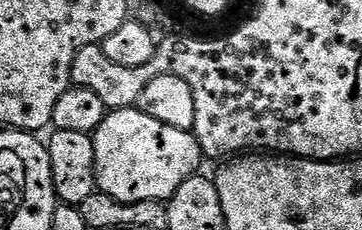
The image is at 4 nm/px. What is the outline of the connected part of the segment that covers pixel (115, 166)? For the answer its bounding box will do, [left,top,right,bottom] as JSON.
[93,108,203,203]

